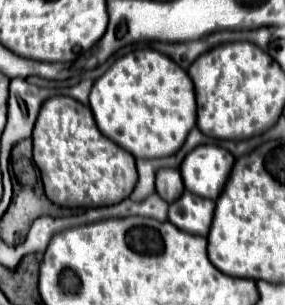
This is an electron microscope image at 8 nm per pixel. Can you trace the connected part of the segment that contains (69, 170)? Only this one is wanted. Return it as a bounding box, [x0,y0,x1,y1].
[32,96,137,208]

